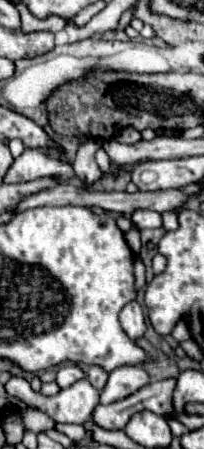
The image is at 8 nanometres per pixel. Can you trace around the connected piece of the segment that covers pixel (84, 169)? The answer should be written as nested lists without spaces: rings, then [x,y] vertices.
[[[88,140],[86,144],[78,146],[76,160],[72,164],[76,178],[80,178],[86,186],[92,186],[102,176],[102,170],[98,168],[98,164],[94,160],[94,152],[96,152],[98,146],[100,146],[100,142],[94,142],[94,140]]]

